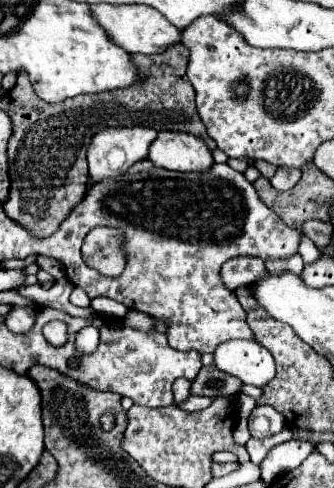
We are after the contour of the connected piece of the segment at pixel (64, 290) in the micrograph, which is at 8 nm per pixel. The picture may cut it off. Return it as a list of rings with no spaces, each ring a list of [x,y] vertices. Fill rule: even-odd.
[[[60,278],[60,280],[54,282],[54,286],[50,290],[44,290],[42,286],[34,284],[34,286],[22,286],[20,294],[32,298],[40,306],[52,306],[52,308],[64,310],[64,312],[68,312],[72,316],[94,316],[92,308],[76,308],[76,306],[70,304],[68,296],[70,296],[72,288],[74,286],[66,278]]]

